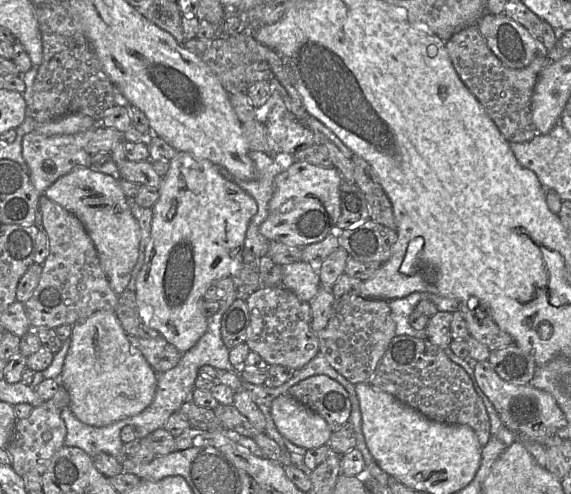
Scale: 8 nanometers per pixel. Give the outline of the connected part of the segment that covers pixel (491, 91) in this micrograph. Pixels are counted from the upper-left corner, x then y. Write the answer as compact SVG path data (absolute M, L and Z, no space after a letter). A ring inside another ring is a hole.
M477 25L458 31L445 42L445 46L459 78L483 106L505 139L509 143L532 140L538 134L532 122L532 95L542 70L550 63L549 57L539 55L522 69L508 68L489 49Z

